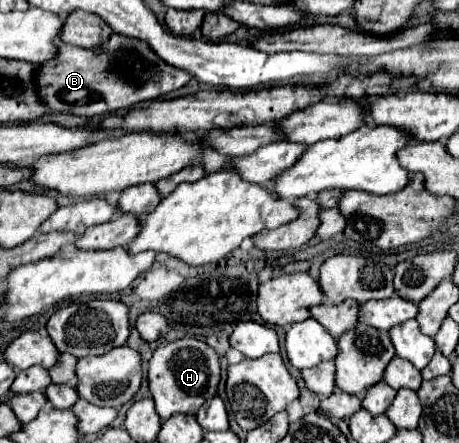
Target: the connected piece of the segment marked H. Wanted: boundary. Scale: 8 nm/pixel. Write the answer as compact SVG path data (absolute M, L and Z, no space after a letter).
M182 338L162 344L154 350L148 362L148 390L156 402L158 416L170 418L176 412L196 414L206 398L216 394L220 382L218 354L198 338Z

